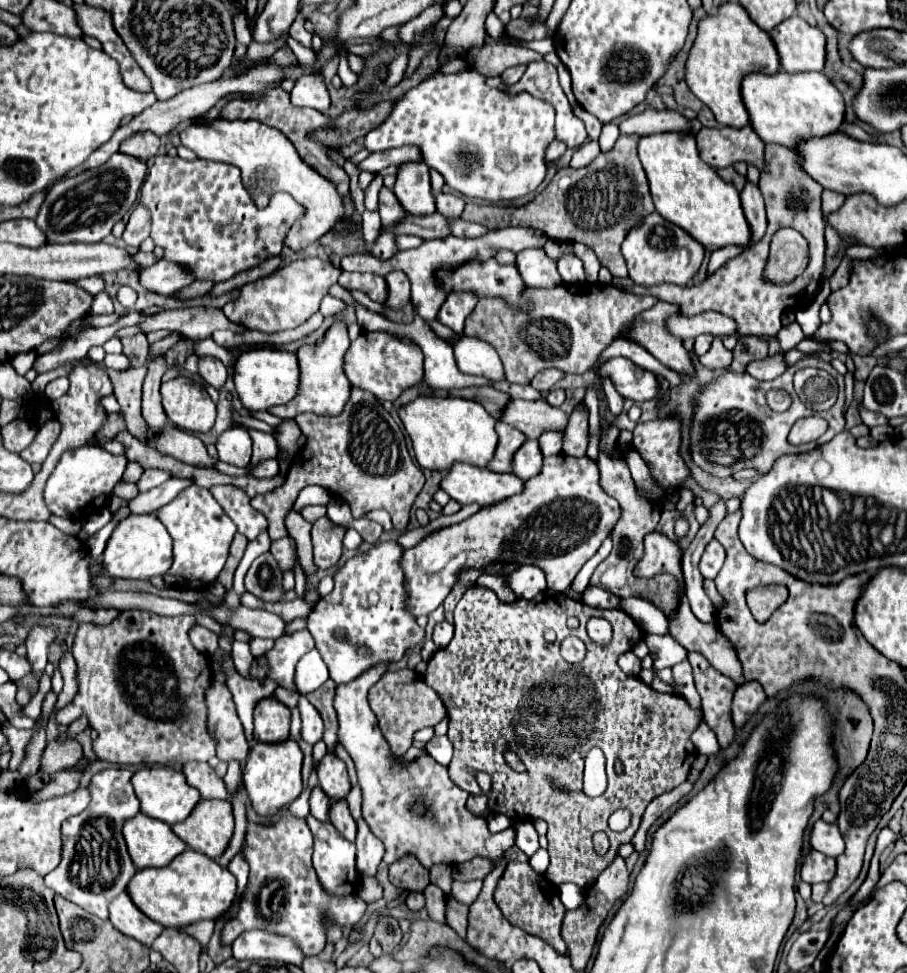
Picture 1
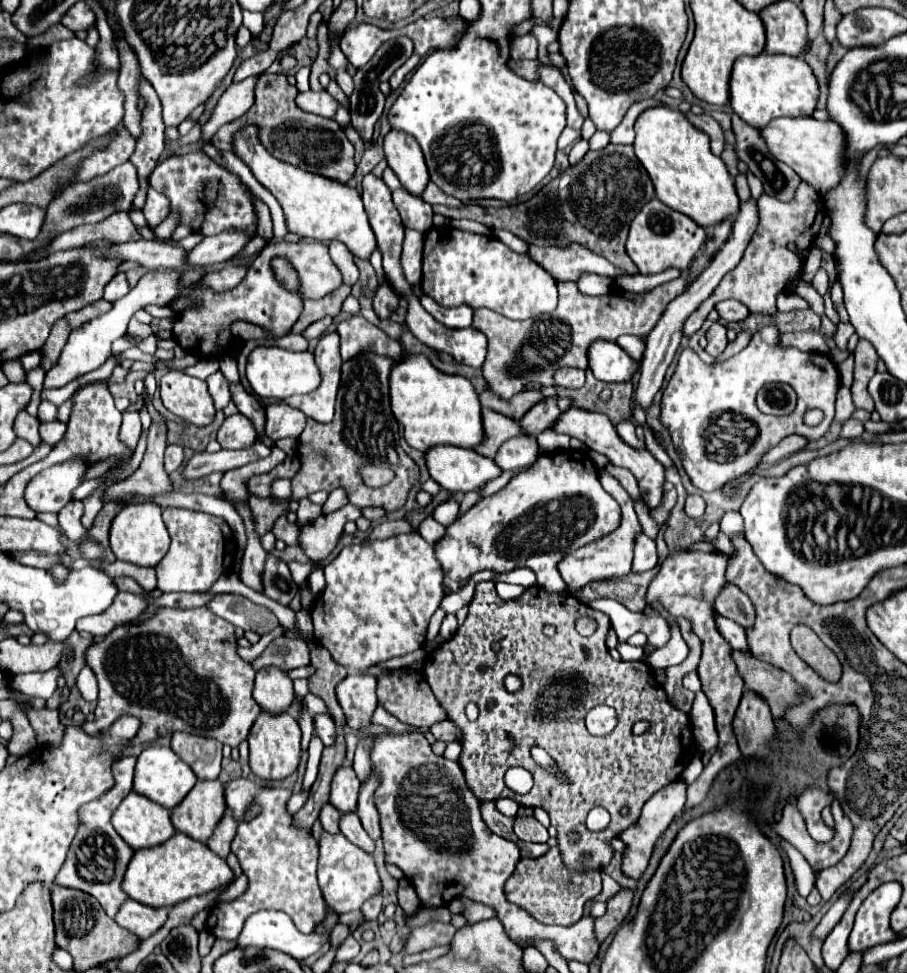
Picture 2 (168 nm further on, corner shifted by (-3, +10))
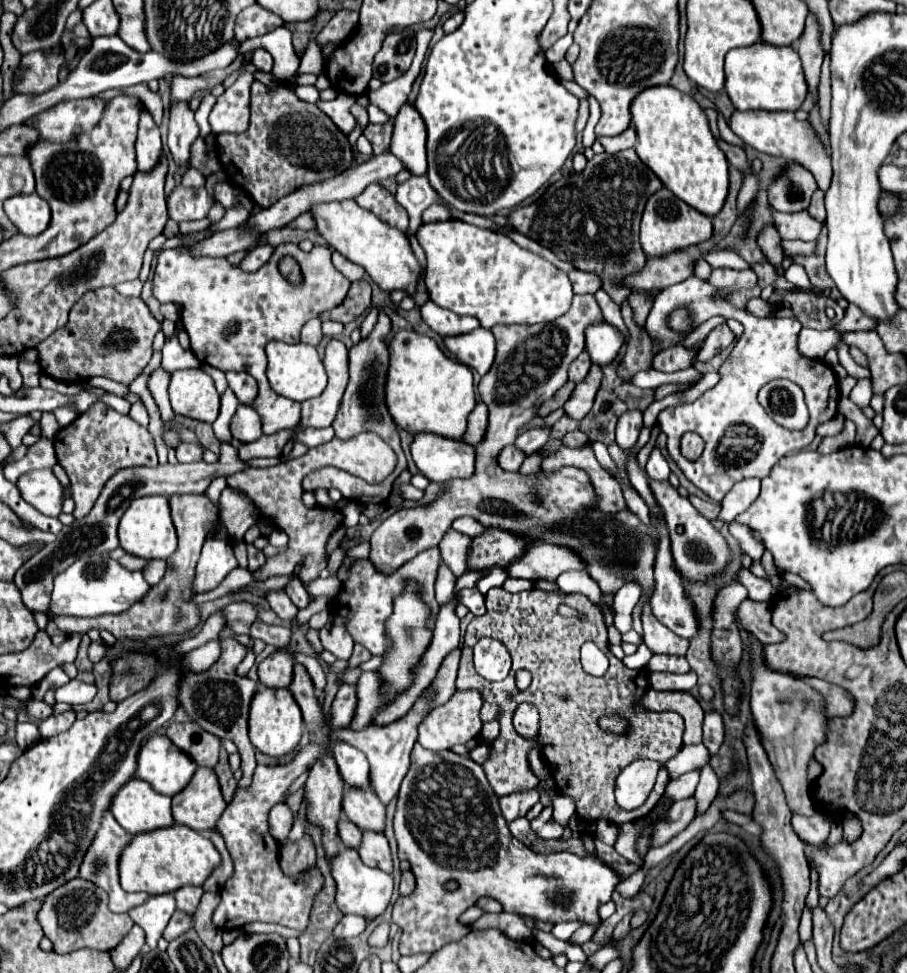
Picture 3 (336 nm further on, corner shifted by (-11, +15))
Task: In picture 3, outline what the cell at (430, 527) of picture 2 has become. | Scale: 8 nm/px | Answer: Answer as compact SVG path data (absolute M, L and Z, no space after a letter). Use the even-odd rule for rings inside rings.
M449 529L439 543L439 551L443 555L443 561L449 565L449 569L453 571L455 577L461 577L469 569L469 565L467 565L469 547L471 547L471 537L463 535L455 529Z

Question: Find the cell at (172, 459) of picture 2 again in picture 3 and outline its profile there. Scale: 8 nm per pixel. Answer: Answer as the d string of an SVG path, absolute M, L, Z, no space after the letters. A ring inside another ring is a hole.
M183 443L177 451L179 463L195 463L203 459L203 447L197 443Z

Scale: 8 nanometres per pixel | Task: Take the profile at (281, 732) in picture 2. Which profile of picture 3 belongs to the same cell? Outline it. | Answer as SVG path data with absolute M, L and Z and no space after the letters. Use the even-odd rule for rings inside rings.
M259 687L257 695L251 701L251 709L249 709L251 743L265 755L281 757L281 755L289 753L301 741L301 733L303 733L303 717L301 717L299 705L291 697L291 691Z

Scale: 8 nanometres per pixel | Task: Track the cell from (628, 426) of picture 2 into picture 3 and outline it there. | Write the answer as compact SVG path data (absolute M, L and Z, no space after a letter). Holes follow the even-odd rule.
M655 447L653 453L649 455L649 461L645 465L645 471L647 475L653 479L653 481L667 481L669 479L669 465L667 465L667 459L661 455L661 451Z

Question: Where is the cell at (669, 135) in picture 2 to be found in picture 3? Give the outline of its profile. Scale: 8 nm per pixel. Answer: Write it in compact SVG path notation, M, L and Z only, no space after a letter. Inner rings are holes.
M655 85L633 99L631 125L637 131L635 151L639 159L663 185L703 215L717 215L729 189L729 165L711 135L709 121L699 103L671 85Z

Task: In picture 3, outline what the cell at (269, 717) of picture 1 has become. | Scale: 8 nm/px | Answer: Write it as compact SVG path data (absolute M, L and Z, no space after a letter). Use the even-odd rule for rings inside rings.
M275 651L259 663L259 681L265 687L289 687L293 679L293 657L287 651Z

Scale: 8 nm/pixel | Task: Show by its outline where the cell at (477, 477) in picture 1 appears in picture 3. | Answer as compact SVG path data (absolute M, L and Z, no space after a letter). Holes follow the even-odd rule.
M417 433L411 443L411 457L421 475L435 483L471 477L475 471L475 449L461 439Z

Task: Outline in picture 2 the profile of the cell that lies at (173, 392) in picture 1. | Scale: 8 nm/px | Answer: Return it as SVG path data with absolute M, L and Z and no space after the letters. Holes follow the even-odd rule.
M167 372L161 382L163 406L175 416L195 426L207 426L215 418L215 404L207 390L207 382L191 378L183 372Z

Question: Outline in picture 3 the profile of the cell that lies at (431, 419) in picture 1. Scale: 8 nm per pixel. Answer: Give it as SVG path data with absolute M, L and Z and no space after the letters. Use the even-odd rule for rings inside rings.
M399 331L389 343L391 367L387 373L385 401L393 421L405 431L435 433L441 437L461 439L467 429L467 415L475 407L473 371L447 357L427 335Z

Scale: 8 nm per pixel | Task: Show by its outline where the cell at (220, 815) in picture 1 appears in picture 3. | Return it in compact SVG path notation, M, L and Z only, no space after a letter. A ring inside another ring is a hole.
M199 767L191 785L173 797L173 817L179 825L187 825L197 833L207 833L215 827L225 805L213 769Z

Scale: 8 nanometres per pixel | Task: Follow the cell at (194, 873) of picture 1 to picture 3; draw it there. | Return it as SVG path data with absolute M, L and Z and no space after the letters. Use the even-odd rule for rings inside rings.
M175 823L171 829L159 829L159 833L143 833L143 837L133 837L119 855L119 879L121 887L129 893L145 891L149 895L161 895L173 893L185 885L203 885L219 863L221 855L207 835Z

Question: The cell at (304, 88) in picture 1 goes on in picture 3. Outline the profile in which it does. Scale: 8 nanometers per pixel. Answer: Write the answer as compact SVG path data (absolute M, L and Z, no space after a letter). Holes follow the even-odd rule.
M339 93L337 99L333 99L333 101L319 101L317 107L319 107L325 115L329 115L331 121L333 121L345 135L349 135L349 133L355 129L355 125L357 125L357 123L355 123L355 117L349 113L349 109L351 109L353 103L355 103L355 97L345 95L345 93Z

